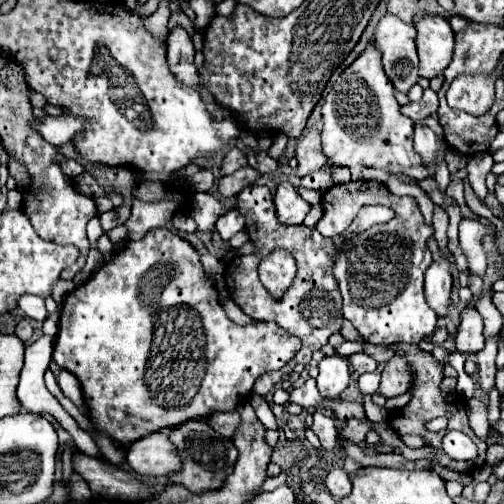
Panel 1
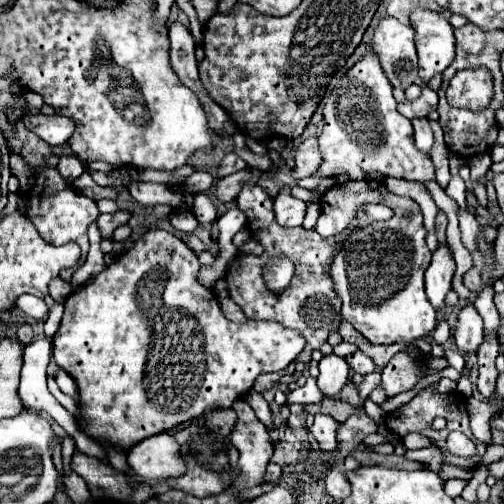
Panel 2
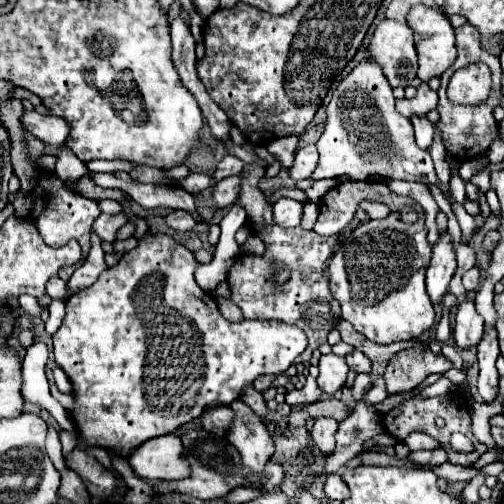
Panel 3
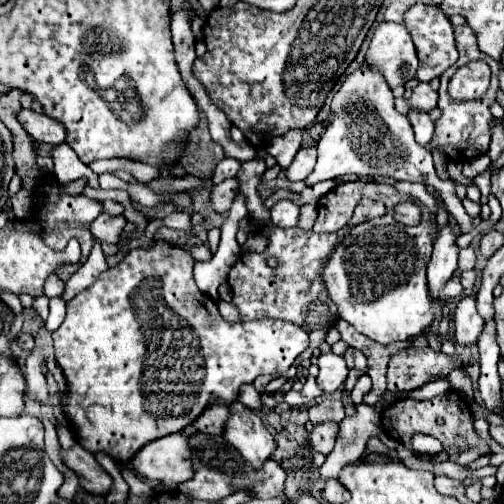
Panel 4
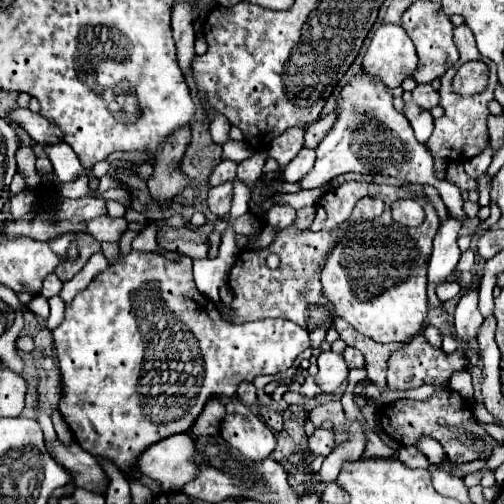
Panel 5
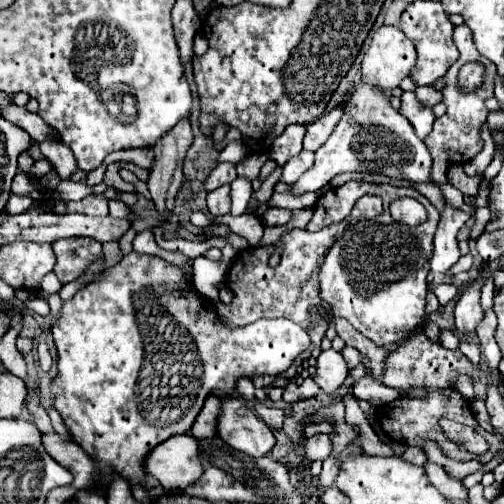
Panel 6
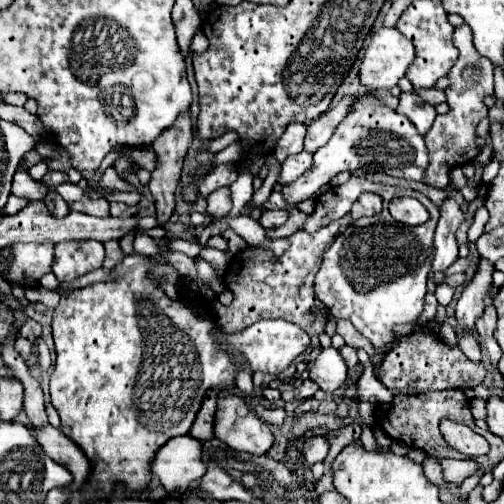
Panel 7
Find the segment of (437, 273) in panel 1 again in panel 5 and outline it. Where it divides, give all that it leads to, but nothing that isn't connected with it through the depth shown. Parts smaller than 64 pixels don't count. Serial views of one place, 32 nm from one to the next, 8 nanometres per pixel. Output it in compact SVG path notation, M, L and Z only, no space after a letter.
M448 212L446 220L440 222L440 228L434 238L434 252L428 264L428 282L442 284L458 264L460 248L456 244L458 230L462 228L462 220Z

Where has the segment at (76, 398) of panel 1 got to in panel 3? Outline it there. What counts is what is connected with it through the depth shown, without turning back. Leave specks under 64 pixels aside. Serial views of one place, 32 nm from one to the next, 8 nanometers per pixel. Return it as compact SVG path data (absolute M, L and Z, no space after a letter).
M54 368L54 382L56 382L56 386L58 386L60 392L72 394L72 384L70 384L70 380L68 380L68 376L64 374L62 368Z

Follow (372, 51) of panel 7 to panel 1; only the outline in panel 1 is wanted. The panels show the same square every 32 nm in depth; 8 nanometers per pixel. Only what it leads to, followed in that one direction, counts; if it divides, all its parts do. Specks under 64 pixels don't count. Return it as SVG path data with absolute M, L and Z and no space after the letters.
M386 14L374 34L374 46L382 54L382 66L396 90L404 94L418 82L418 54L414 44L416 30L398 16Z

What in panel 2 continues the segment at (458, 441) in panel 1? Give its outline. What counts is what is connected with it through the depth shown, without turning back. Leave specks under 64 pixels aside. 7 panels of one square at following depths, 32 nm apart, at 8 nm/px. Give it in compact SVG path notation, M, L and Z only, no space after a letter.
M452 432L450 436L448 436L448 440L446 440L446 450L448 452L452 452L452 454L456 454L456 456L472 456L472 454L476 454L476 446L474 446L474 442L468 438L468 436L464 436L462 432Z

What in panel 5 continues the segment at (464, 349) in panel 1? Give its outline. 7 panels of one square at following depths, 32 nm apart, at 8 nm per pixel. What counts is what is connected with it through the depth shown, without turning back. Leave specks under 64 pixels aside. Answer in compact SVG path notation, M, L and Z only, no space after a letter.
M470 288L458 302L454 312L454 326L456 336L462 342L470 342L476 338L480 324L484 322L484 316L478 310L478 288Z

